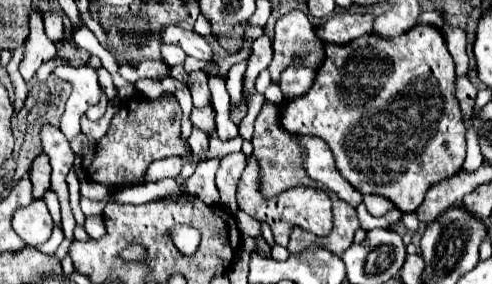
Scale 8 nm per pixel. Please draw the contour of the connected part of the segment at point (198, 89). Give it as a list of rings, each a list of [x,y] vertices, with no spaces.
[[[196,71],[189,74],[187,86],[191,92],[193,105],[203,108],[211,104],[211,93],[208,86],[208,76],[203,71]]]

